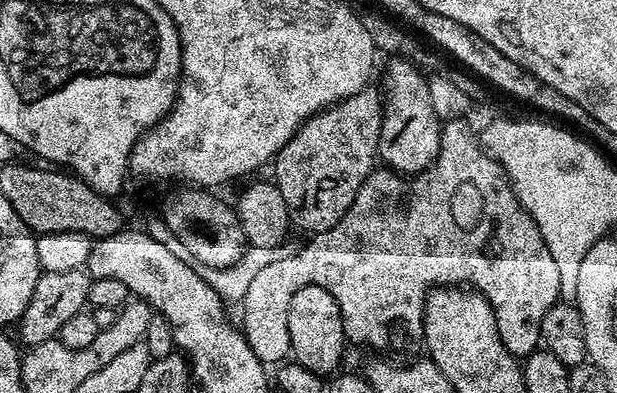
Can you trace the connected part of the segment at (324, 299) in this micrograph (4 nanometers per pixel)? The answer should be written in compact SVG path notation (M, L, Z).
M305 284L301 292L297 292L293 300L289 300L287 311L291 341L290 357L309 368L309 372L320 376L334 375L340 369L338 366L343 358L343 345L346 347L349 342L347 333L343 331L343 317L337 300L333 300L333 296L324 286Z

